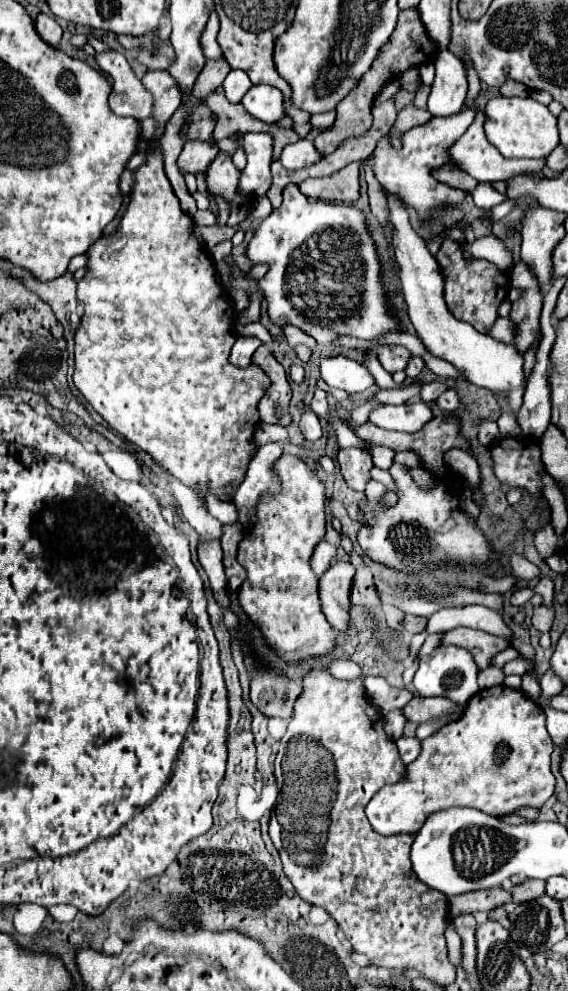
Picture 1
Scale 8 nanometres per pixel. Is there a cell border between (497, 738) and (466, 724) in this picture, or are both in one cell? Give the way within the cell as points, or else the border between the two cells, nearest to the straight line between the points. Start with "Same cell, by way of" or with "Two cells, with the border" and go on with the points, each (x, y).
Same cell, by way of (481, 731)

